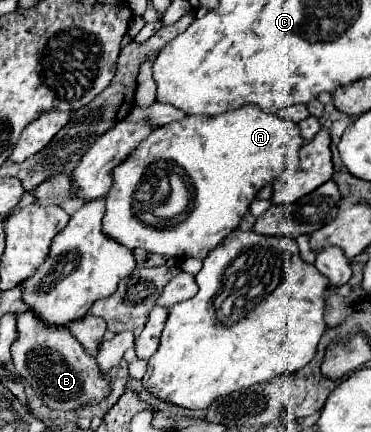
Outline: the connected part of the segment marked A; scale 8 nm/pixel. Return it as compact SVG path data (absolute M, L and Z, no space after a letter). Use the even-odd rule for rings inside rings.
M244 104L236 110L228 110L218 116L186 116L178 122L170 122L166 126L158 126L144 142L130 160L122 162L118 168L114 168L114 184L110 192L106 194L106 216L104 216L104 232L106 236L112 236L116 242L128 246L128 248L144 248L154 254L172 256L176 260L184 258L206 258L210 250L214 250L230 232L234 232L240 224L240 220L250 212L250 204L256 200L258 192L274 184L278 176L286 168L298 166L298 152L306 142L300 136L298 124L292 124L278 114L264 112L256 104ZM184 170L186 180L192 190L192 202L190 210L182 216L176 216L172 220L154 218L150 206L152 194L156 192L160 184L160 176L168 176L164 172L176 172Z

